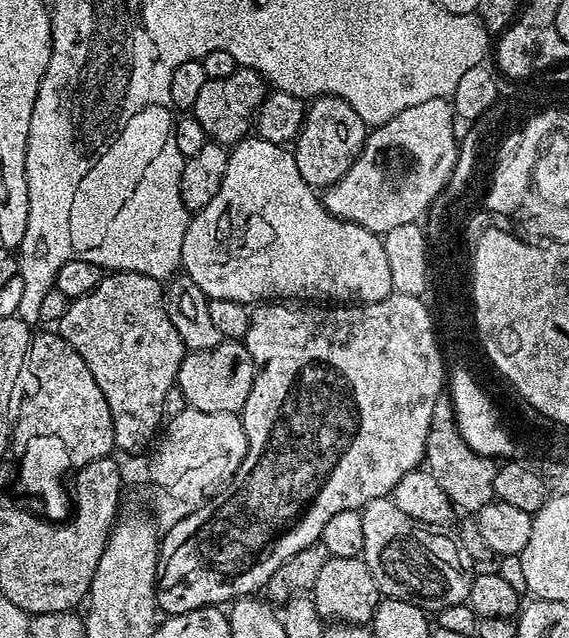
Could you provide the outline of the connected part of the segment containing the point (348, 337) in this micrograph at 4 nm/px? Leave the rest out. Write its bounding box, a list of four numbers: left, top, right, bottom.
[154,293,444,616]

